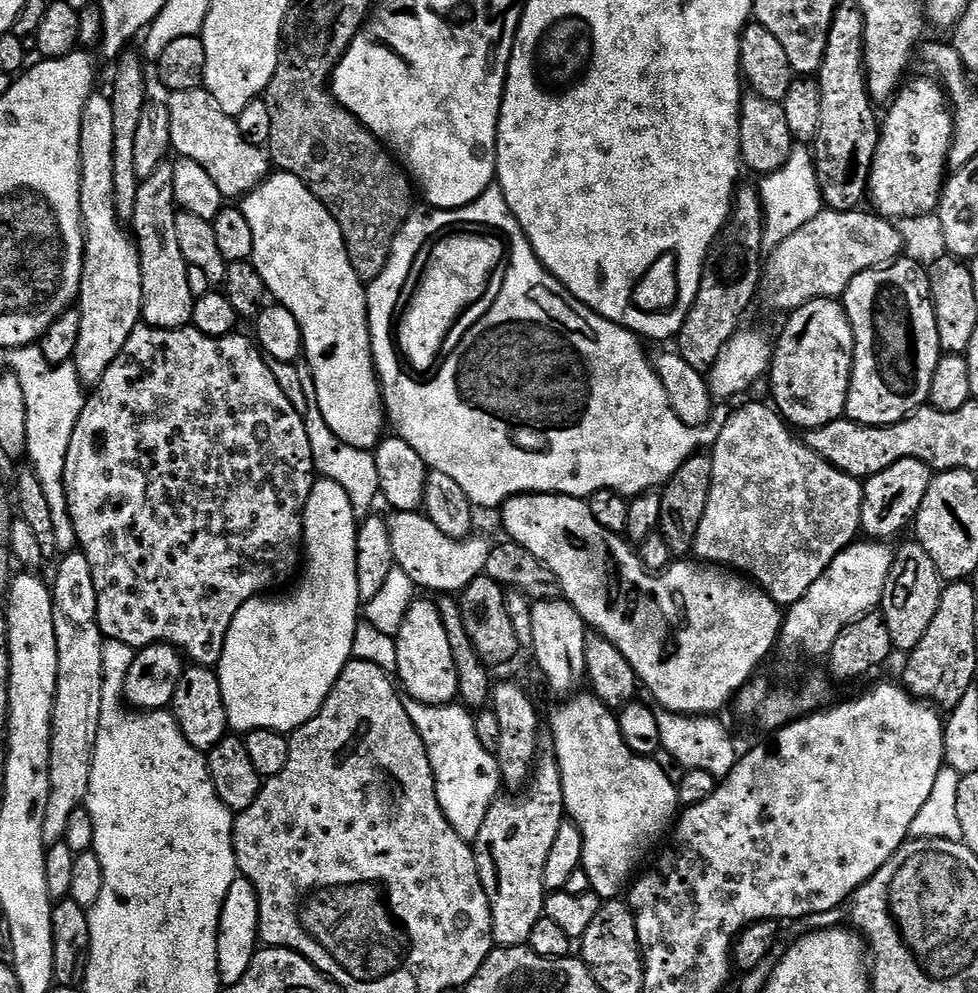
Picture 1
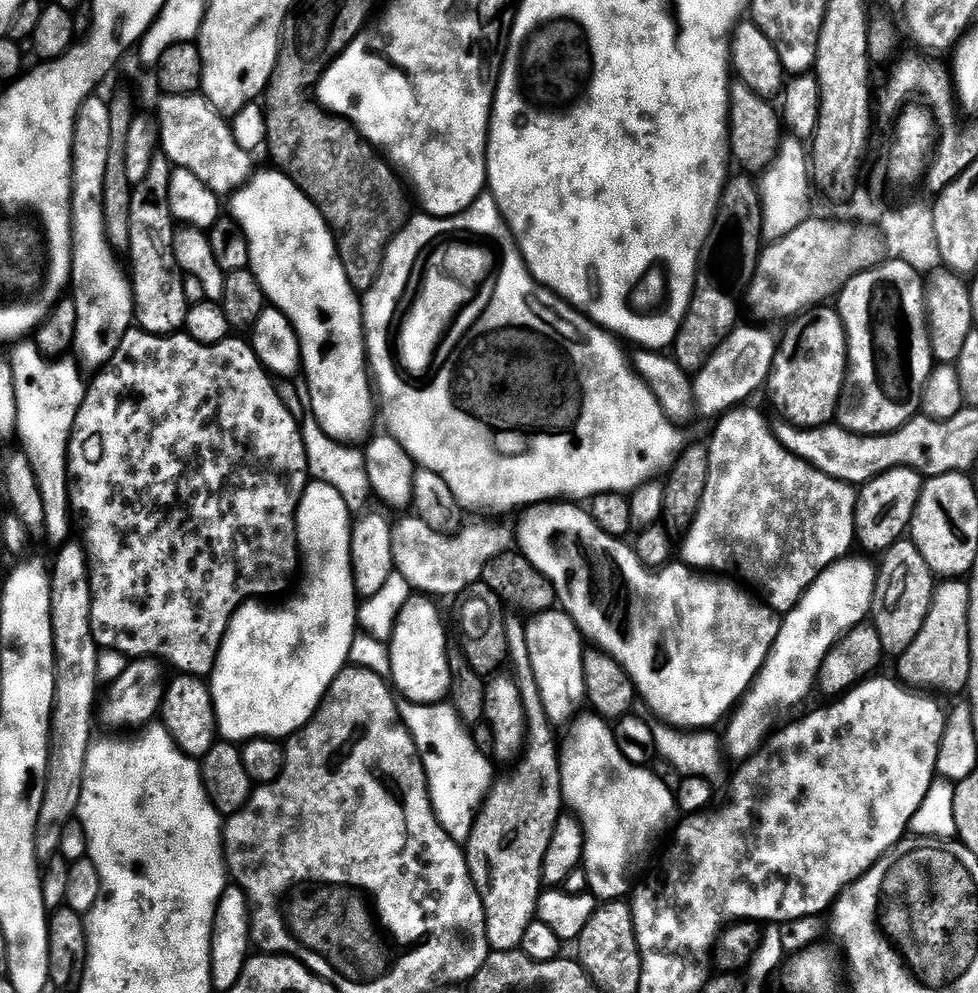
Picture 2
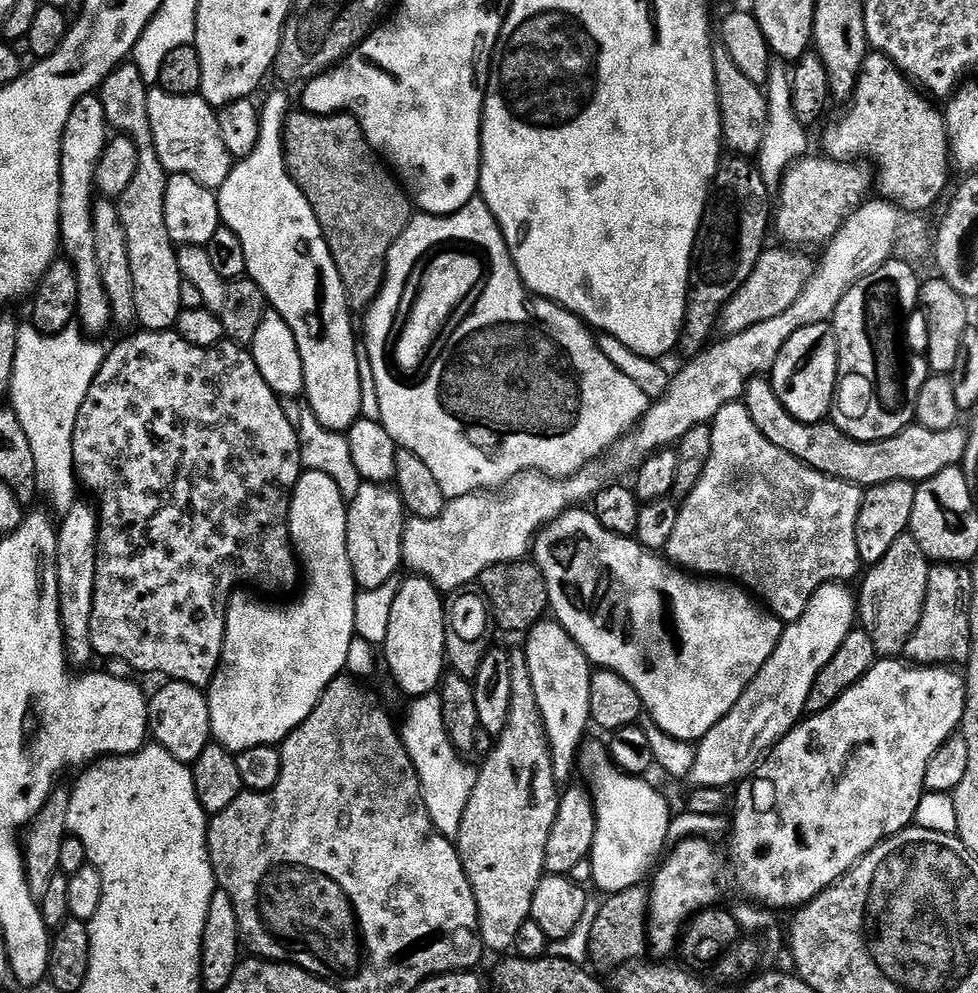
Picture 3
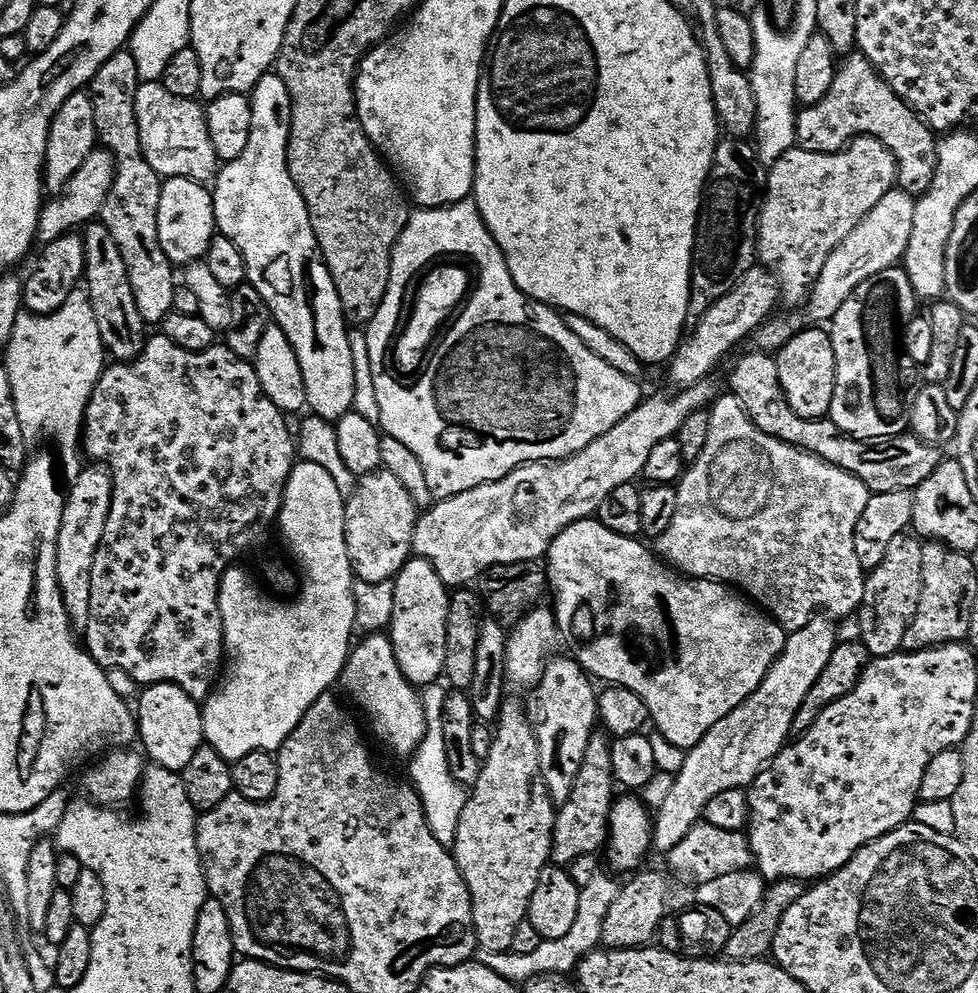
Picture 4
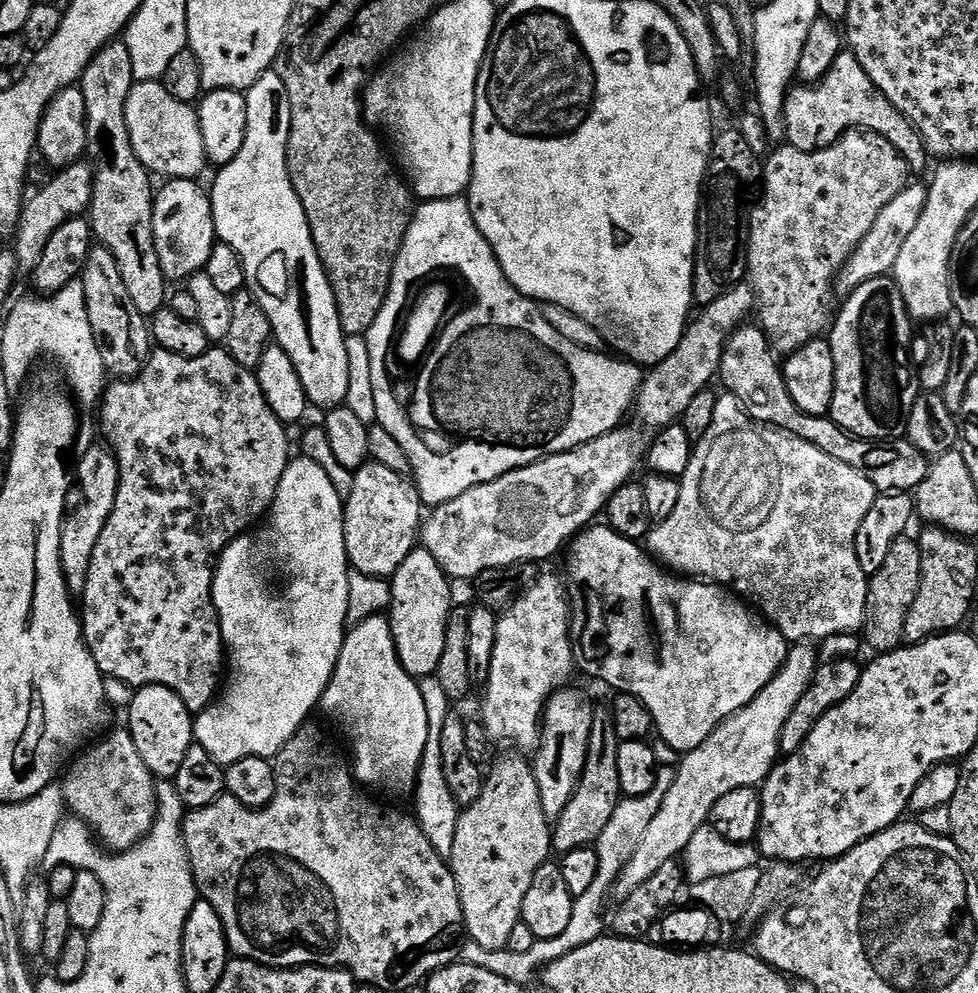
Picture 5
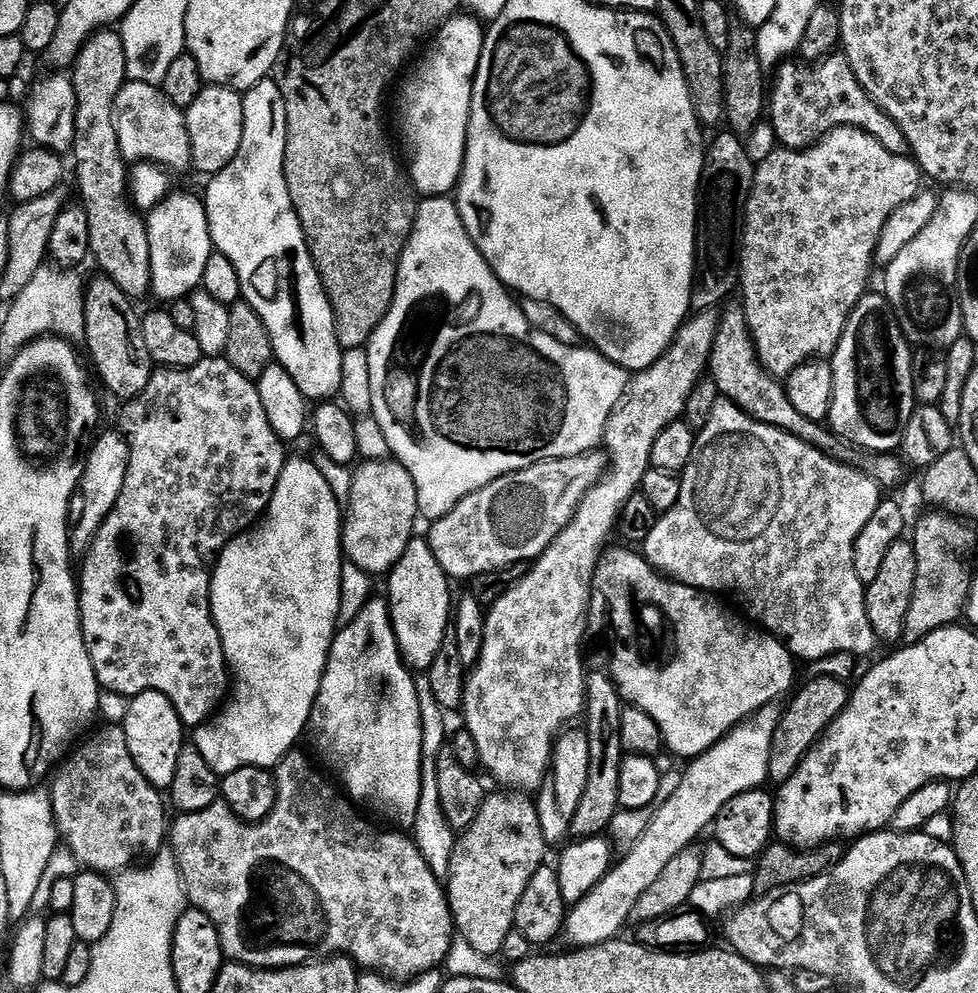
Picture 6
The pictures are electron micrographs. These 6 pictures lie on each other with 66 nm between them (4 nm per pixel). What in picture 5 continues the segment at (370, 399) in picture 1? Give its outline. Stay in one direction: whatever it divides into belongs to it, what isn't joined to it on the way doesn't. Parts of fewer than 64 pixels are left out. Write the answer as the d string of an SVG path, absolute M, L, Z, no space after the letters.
M276 70L263 72L258 82L246 89L246 142L242 142L238 158L223 165L217 171L220 173L217 174L216 181L210 185L213 222L216 224L217 237L232 247L244 264L247 291L252 292L258 302L262 302L262 310L266 310L266 318L270 318L275 343L289 355L290 362L294 364L309 405L316 407L317 404L323 410L331 410L341 407L347 401L344 399L352 388L352 364L348 361L349 341L338 322L334 294L328 275L318 258L306 210L302 210L302 202L290 182L286 150L291 125L290 94L284 85L283 75Z

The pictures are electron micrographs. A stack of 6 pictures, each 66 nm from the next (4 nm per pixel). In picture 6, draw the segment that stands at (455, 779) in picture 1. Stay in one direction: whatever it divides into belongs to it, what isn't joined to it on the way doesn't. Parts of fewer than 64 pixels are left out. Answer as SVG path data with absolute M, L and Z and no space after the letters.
M426 674L415 677L416 693L418 694L420 717L423 719L423 788L420 791L418 814L412 825L414 843L420 848L420 853L426 858L427 864L438 878L445 877L448 872L450 858L455 848L456 834L449 826L448 820L442 812L441 799L438 793L437 756L444 748L444 734L446 728L444 719L446 714L438 706L437 699Z

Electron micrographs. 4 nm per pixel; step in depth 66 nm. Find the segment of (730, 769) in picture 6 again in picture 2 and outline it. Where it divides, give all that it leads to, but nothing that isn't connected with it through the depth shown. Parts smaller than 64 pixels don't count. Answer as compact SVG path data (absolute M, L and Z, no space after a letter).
M845 558L828 567L781 619L780 633L766 662L752 681L752 687L744 693L744 699L731 713L728 729L722 733L723 747L736 762L748 760L765 747L766 741L781 723L780 715L798 707L814 692L826 654L830 654L832 647L850 629L869 619L878 568L868 560L852 559Z

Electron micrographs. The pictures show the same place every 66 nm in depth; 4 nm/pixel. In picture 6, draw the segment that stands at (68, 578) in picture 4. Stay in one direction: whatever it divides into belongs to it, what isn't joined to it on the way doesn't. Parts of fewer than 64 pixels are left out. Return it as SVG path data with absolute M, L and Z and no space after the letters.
M119 431L102 432L91 441L88 461L84 463L84 477L80 479L78 492L81 497L84 495L84 509L80 512L80 521L77 524L75 521L70 528L70 552L76 558L83 557L87 553L102 522L106 522L110 510L114 510L118 494L122 494L122 482L126 482L128 441Z

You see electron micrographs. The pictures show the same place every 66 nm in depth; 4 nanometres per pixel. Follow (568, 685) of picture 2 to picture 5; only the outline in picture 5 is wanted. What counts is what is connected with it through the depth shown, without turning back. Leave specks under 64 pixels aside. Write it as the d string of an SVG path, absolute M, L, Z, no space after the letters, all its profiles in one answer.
M572 686L553 692L548 703L544 705L540 746L534 756L534 767L538 794L542 794L542 810L548 815L549 821L555 822L566 810L566 804L570 802L582 778L593 711L594 704L582 693L575 692Z

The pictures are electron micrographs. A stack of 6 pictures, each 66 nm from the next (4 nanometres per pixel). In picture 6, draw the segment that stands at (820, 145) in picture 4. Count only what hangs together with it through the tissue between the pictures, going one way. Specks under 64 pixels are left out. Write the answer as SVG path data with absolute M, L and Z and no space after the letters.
M832 54L827 59L821 60L815 66L801 66L792 64L796 62L785 62L779 65L778 73L780 77L770 88L770 114L772 110L772 132L780 139L779 143L783 147L793 150L803 150L819 143L829 133L838 127L860 128L864 132L868 132L878 142L882 142L882 146L886 146L886 150L890 150L890 154L898 154L899 156L908 156L910 149L906 138L902 134L902 130L894 122L894 118L890 118L884 111L868 97L868 92L858 82L858 78L854 74L854 70L850 66L848 59L843 54Z

